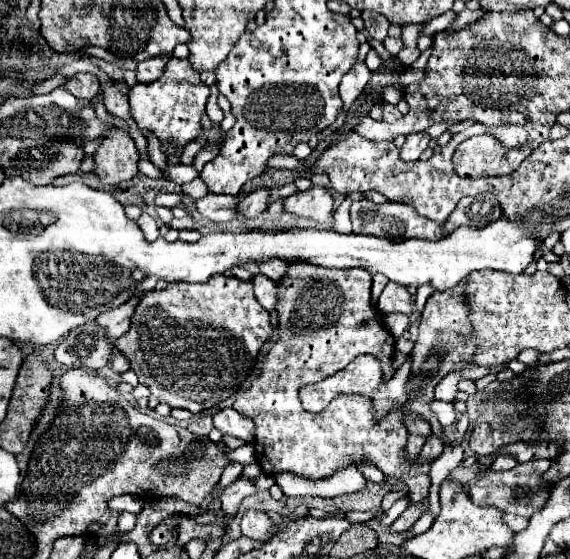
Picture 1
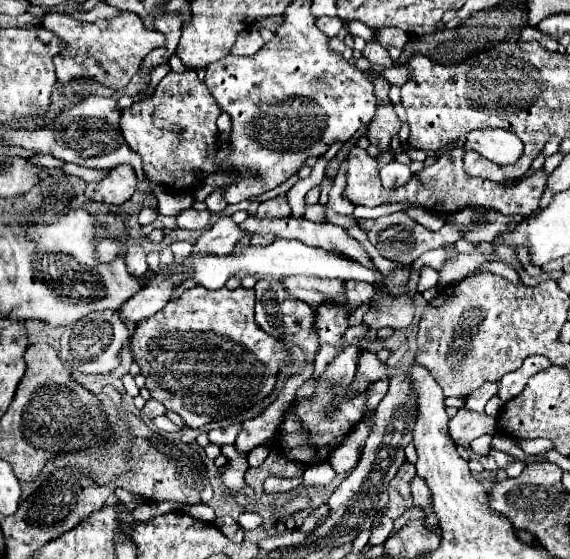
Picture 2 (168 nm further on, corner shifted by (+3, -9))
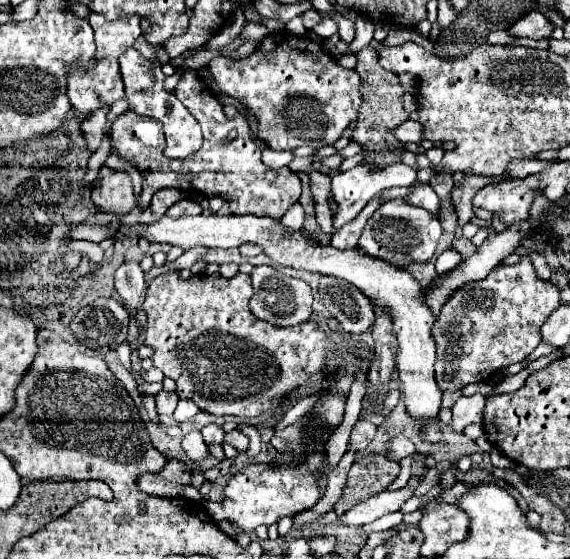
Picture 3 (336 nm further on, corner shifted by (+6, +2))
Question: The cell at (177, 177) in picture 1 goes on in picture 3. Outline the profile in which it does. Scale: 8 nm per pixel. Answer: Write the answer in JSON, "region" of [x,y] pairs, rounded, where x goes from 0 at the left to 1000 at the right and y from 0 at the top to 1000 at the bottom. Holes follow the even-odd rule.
{"region":[[[170,193],[170,200],[163,200],[163,208],[156,208],[156,215],[149,215],[149,222],[142,222],[142,229],[149,229],[149,243],[142,243],[142,247],[149,250],[153,268],[160,275],[170,272],[170,265],[177,261],[177,250],[188,243],[184,240],[188,204],[191,204],[191,193]]]}

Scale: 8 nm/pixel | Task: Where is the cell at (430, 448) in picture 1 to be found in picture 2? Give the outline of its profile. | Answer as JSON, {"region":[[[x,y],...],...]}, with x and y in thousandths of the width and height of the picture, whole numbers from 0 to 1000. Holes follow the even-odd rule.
{"region":[[[726,853],[723,860],[723,893],[726,893],[726,903],[737,918],[747,918],[754,907],[758,907],[758,886],[751,878],[751,868],[744,864],[744,857],[737,853]]]}

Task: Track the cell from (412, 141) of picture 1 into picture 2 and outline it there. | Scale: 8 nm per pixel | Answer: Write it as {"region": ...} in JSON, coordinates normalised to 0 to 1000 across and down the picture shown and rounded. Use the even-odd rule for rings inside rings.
{"region":[[[684,288],[667,302],[667,324],[674,338],[695,338],[712,331],[723,320],[723,306],[716,295],[705,295],[698,288]]]}

